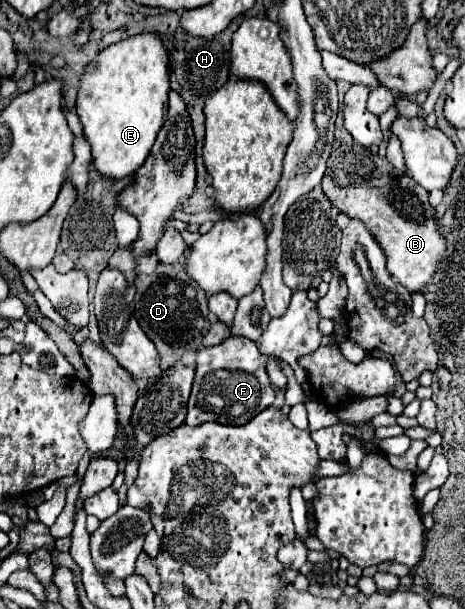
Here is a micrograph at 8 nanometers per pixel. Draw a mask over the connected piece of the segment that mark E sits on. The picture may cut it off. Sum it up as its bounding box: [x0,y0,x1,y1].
[76,33,168,177]

